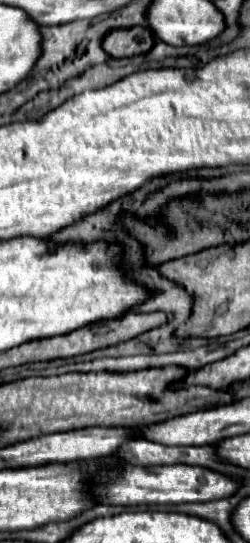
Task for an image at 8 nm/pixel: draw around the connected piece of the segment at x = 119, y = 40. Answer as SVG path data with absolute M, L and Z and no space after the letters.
M132 26L132 28L118 28L110 30L102 38L102 48L112 58L126 58L146 54L154 44L154 38L146 26Z

